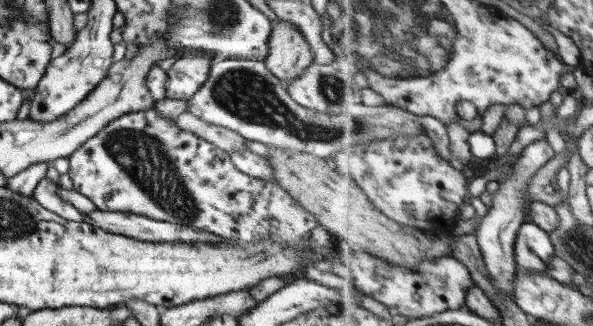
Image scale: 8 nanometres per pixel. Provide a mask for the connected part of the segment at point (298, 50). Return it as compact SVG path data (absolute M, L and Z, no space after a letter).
M276 18L269 37L268 56L264 64L285 86L290 79L306 73L312 62L312 51L304 36L292 23Z

